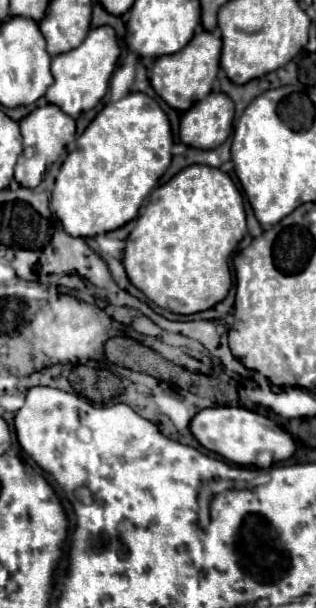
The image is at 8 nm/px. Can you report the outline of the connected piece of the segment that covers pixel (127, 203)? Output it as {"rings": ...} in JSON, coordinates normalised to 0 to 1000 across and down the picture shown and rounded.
{"rings":[[[405,153],[380,166],[329,173],[272,215],[241,232],[241,248],[209,258],[177,291],[177,304],[158,327],[165,350],[190,360],[203,380],[228,390],[297,390],[361,380],[418,363],[468,317],[494,308],[513,285],[544,263],[544,215],[525,186],[462,153]]]}

